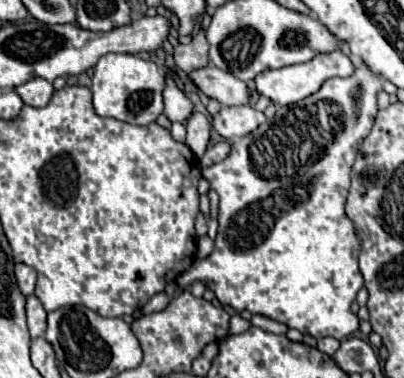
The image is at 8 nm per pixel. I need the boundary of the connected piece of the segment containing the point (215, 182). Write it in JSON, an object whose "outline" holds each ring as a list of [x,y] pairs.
{"outline":[[[361,64],[353,76],[349,78],[329,78],[321,90],[317,90],[317,94],[311,94],[309,98],[301,100],[297,104],[297,110],[291,110],[291,116],[293,118],[287,118],[289,112],[279,112],[275,114],[275,118],[271,122],[265,122],[261,124],[257,130],[253,130],[251,134],[247,136],[241,136],[241,138],[235,138],[233,140],[233,150],[229,154],[229,158],[217,164],[213,164],[210,167],[202,169],[202,176],[208,180],[211,184],[211,188],[217,192],[219,196],[219,214],[217,214],[217,220],[219,220],[219,232],[217,232],[217,238],[215,238],[215,248],[209,258],[203,258],[203,260],[195,260],[193,266],[189,270],[185,270],[179,278],[177,278],[177,284],[181,288],[189,288],[195,280],[201,280],[209,290],[215,292],[217,300],[223,304],[223,306],[231,306],[235,308],[237,312],[243,312],[243,310],[249,310],[251,314],[263,314],[267,318],[273,318],[277,322],[283,322],[285,326],[289,328],[295,328],[299,330],[301,334],[309,334],[313,338],[325,338],[325,336],[333,336],[337,340],[347,340],[349,336],[353,336],[357,330],[359,330],[359,318],[351,312],[351,302],[355,300],[359,288],[363,286],[363,276],[357,268],[357,254],[359,254],[359,240],[355,236],[355,228],[353,228],[353,222],[347,218],[345,214],[345,200],[347,200],[347,192],[349,192],[349,172],[351,172],[351,166],[355,162],[355,156],[357,156],[357,150],[361,148],[361,142],[363,138],[371,132],[373,128],[373,122],[375,122],[375,116],[377,116],[377,94],[383,90],[383,84],[381,84],[381,76],[371,72],[369,66]]]}

